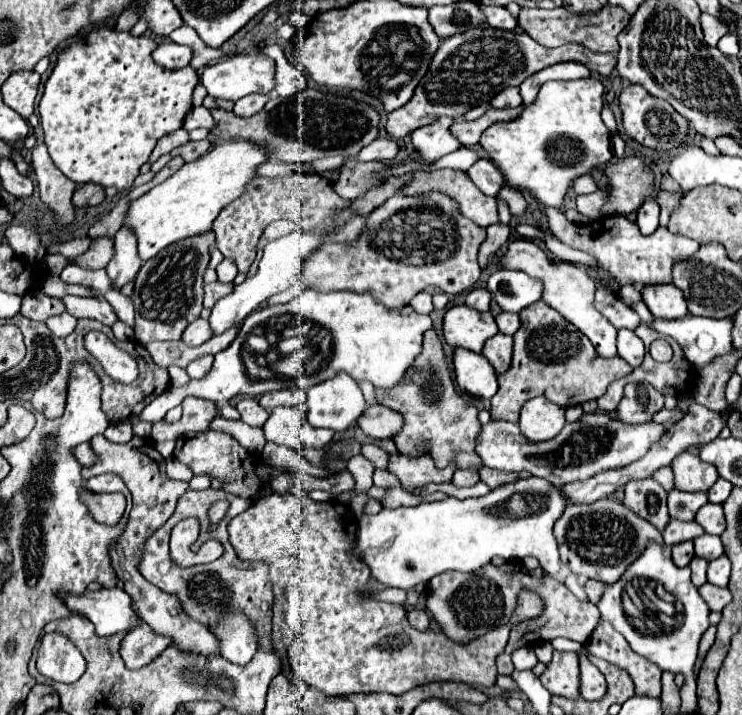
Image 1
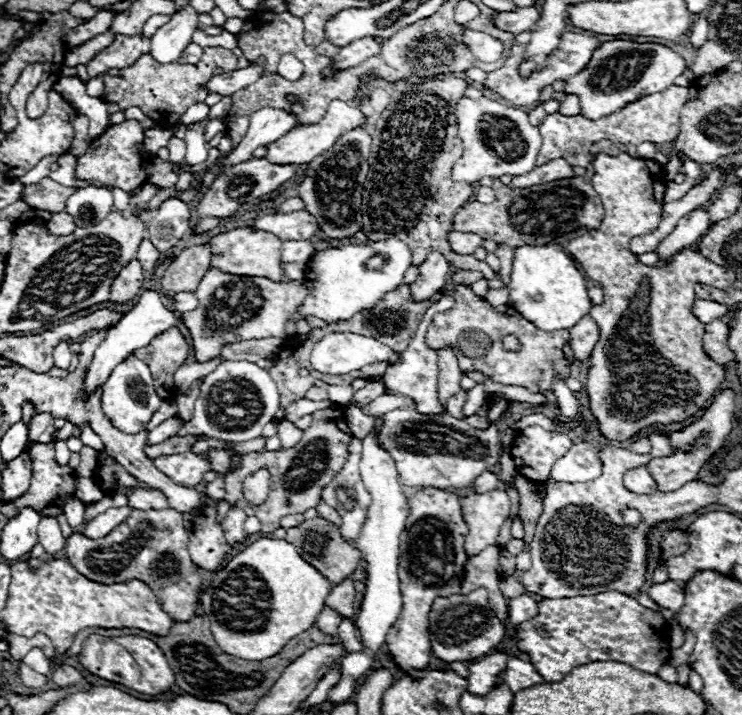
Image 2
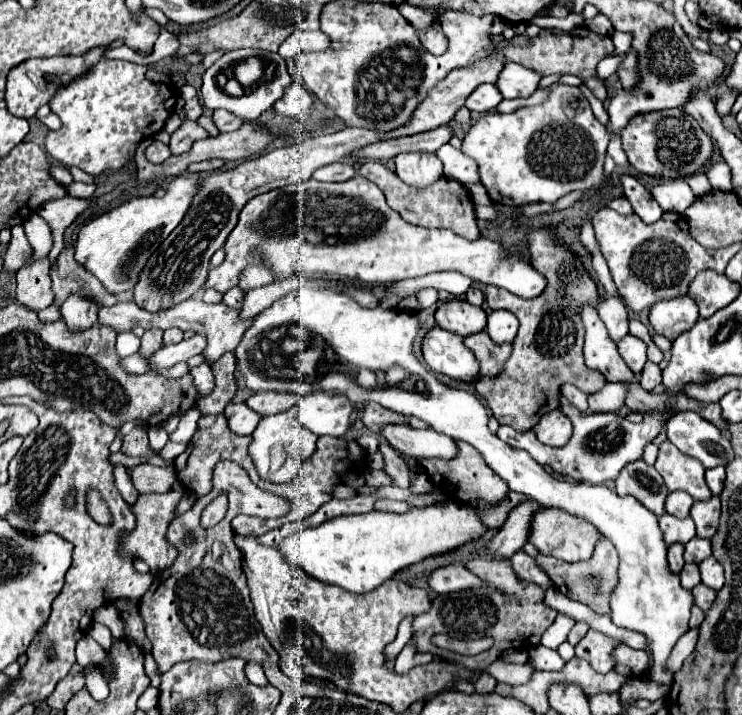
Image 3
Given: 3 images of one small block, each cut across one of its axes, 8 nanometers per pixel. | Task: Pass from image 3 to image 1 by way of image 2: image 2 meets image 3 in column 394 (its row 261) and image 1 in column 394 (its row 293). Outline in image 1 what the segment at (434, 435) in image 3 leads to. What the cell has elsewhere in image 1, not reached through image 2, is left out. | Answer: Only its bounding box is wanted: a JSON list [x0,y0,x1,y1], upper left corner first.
[358,404,404,438]

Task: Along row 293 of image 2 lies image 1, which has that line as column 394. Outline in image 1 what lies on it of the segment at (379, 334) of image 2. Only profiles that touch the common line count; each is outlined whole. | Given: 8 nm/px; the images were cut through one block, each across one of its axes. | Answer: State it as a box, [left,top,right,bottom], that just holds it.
[376,330,484,472]

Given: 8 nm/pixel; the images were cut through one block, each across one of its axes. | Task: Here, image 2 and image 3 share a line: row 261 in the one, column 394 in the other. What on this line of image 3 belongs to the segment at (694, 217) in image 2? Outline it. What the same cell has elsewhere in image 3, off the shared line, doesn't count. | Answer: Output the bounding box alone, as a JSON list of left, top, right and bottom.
[394,644,434,674]

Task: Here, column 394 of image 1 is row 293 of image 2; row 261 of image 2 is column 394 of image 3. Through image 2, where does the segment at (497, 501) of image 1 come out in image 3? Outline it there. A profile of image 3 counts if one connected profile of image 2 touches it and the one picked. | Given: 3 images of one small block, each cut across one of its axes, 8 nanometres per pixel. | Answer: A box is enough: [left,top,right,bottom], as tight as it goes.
[278,500,486,592]

